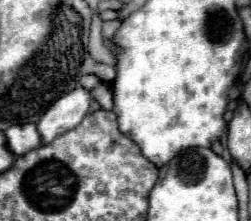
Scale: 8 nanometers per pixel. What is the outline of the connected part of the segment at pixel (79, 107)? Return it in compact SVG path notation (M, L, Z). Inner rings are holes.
M76 87L72 93L66 93L60 97L38 121L38 133L40 133L40 145L48 145L58 135L74 129L90 107L90 91Z

